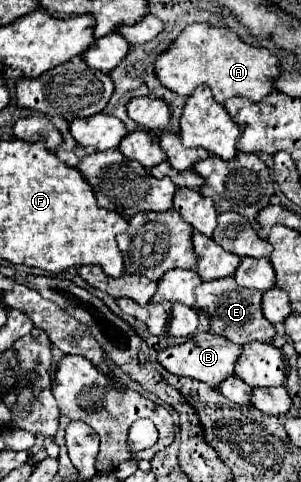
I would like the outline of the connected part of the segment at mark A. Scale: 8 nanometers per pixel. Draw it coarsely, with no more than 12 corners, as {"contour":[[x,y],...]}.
{"contour":[[195,22],[155,58],[165,88],[219,104],[273,92],[279,60]]}

